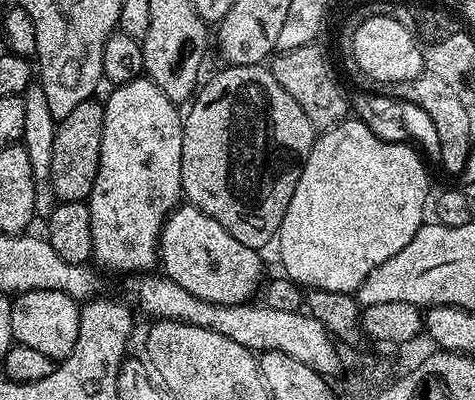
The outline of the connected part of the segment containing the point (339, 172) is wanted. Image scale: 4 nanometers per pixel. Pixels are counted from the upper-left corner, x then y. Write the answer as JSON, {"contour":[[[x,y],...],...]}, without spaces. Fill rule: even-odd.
{"contour":[[[345,119],[334,126],[333,129],[323,130],[312,145],[312,150],[308,152],[308,157],[304,160],[304,166],[300,168],[300,178],[294,187],[290,207],[286,207],[286,215],[280,224],[278,246],[280,245],[280,261],[284,264],[285,271],[288,272],[285,273],[287,280],[308,289],[321,289],[322,291],[352,295],[364,282],[366,275],[370,275],[370,271],[374,271],[374,267],[378,267],[382,263],[386,263],[386,259],[398,255],[398,251],[402,251],[402,247],[406,247],[406,243],[410,243],[410,239],[414,239],[414,235],[426,221],[424,204],[427,201],[429,204],[430,193],[428,197],[428,173],[424,170],[424,165],[420,162],[420,159],[422,160],[421,154],[411,144],[378,139],[359,119]]]}

